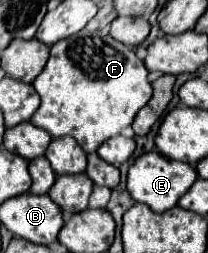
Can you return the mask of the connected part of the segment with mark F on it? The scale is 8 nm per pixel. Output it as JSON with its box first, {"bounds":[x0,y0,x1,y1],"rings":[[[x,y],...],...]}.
{"bounds":[31,30,151,152],"rings":[[[81,30],[51,46],[47,66],[33,80],[41,104],[31,122],[47,130],[53,138],[73,136],[85,152],[95,152],[107,138],[129,128],[135,114],[151,100],[147,74],[147,68],[131,46],[121,44],[99,30]]]}

